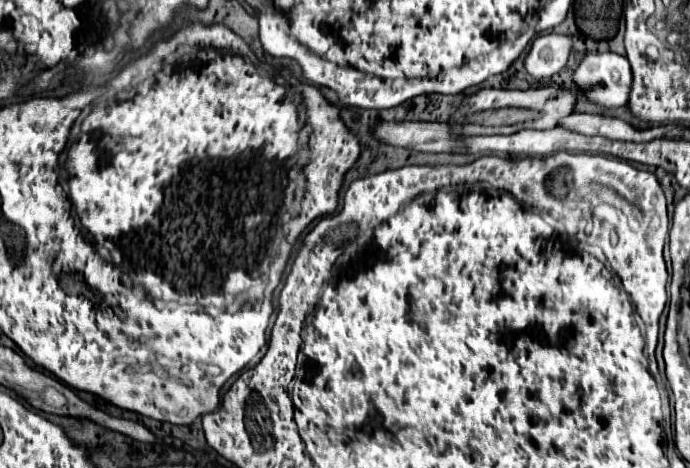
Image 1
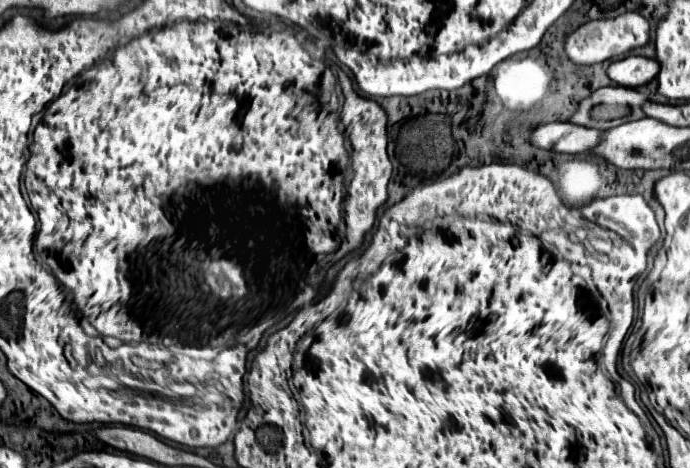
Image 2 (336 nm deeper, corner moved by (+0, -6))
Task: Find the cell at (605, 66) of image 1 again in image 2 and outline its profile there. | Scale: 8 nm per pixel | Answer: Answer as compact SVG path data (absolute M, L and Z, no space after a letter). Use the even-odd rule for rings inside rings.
M627 56L623 60L611 62L607 76L619 86L637 88L649 84L657 76L657 62L643 56Z

